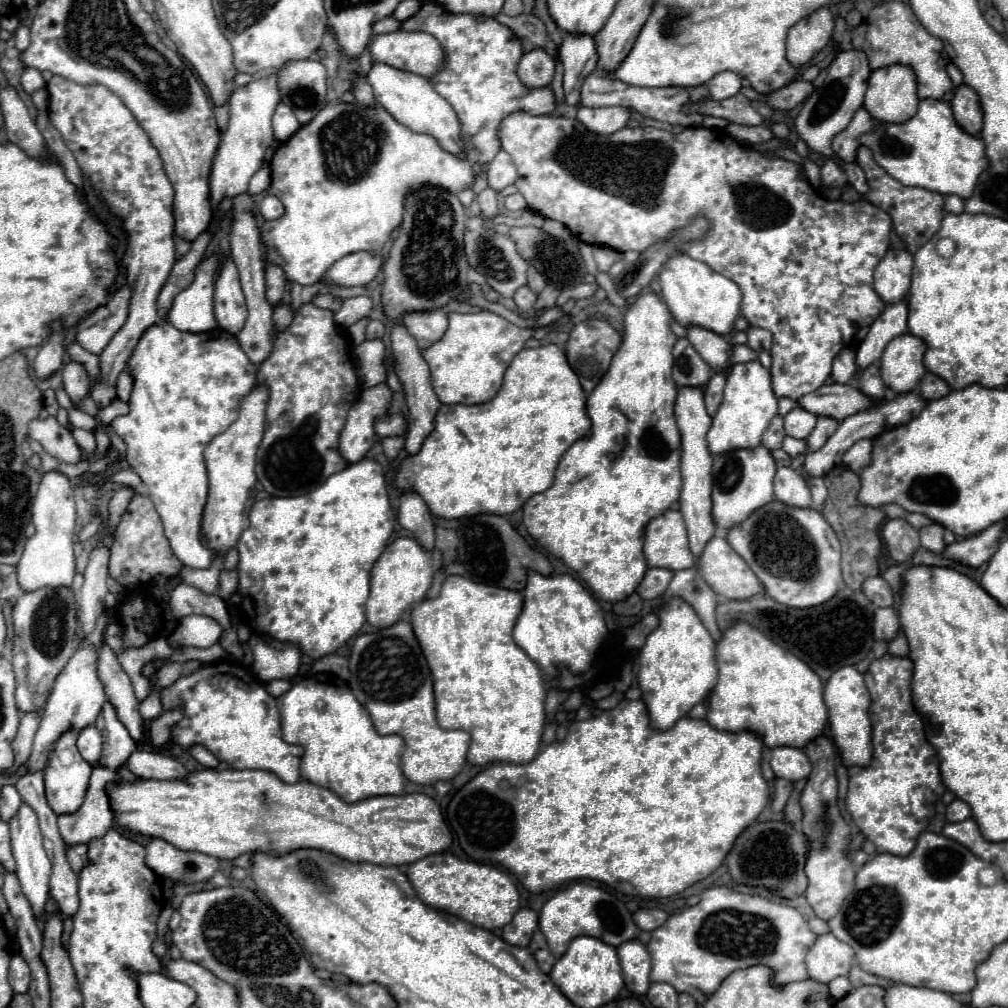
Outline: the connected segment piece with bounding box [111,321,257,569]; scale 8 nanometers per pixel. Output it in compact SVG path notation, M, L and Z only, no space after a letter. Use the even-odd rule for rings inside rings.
M165 321L151 325L141 335L127 361L127 371L133 375L129 413L113 419L111 427L127 445L125 461L147 485L175 557L183 565L205 569L213 561L213 551L203 547L199 541L199 521L207 501L207 469L203 451L215 435L223 433L237 419L239 401L255 387L257 367L247 359L237 339L227 331L213 329L207 333L183 333Z

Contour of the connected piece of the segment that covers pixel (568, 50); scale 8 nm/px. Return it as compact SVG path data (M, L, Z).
M565 35L559 47L559 57L565 67L565 75L563 75L565 103L577 105L581 83L589 73L595 71L595 65L597 65L597 51L595 51L593 37Z

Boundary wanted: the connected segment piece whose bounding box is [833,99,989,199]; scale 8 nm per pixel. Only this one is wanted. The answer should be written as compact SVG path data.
M923 99L917 115L901 125L881 123L861 107L847 129L833 139L833 151L843 161L851 163L861 145L867 145L873 151L875 161L899 183L923 187L941 195L959 195L961 199L969 199L977 187L979 175L989 167L983 139L961 131L949 103L939 99Z

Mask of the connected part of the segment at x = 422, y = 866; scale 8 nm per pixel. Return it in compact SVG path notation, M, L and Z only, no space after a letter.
M451 853L427 855L409 865L407 877L413 883L419 899L435 909L449 911L477 927L483 929L499 929L505 927L515 911L519 909L519 893L511 877L491 865L479 865L473 861L457 859Z

